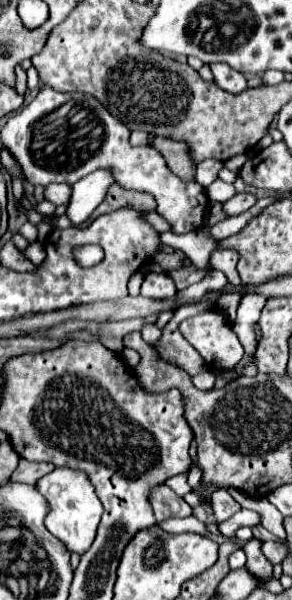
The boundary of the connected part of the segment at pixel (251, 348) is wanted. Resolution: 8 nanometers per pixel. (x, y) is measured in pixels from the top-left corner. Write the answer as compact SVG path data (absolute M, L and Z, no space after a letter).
M245 295L241 297L237 316L235 321L233 321L233 331L237 333L237 337L239 337L245 353L243 359L241 359L232 371L222 372L229 380L234 380L241 376L243 368L250 362L255 351L257 351L255 325L259 321L259 315L261 315L261 309L263 309L265 301L267 299L261 297L261 295Z

